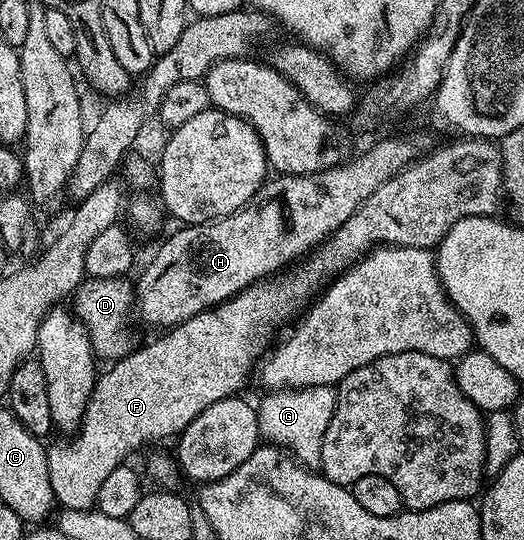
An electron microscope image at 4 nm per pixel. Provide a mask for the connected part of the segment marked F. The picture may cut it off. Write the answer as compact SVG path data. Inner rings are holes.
M458 138L455 144L446 144L435 147L433 150L426 153L421 160L415 160L413 164L409 164L402 172L397 172L395 176L388 182L384 182L384 186L380 186L380 190L376 190L376 194L372 194L372 198L368 198L364 202L364 206L360 206L360 210L356 210L356 214L352 214L352 218L348 218L348 222L344 222L344 226L340 226L338 231L333 236L329 237L325 242L318 245L313 252L305 257L304 262L297 265L295 272L287 271L285 274L275 275L273 278L267 278L257 284L252 284L245 288L240 294L236 294L230 300L225 300L224 303L216 305L214 308L204 310L200 314L196 314L192 318L188 318L182 324L176 327L163 331L155 338L151 344L135 347L134 351L123 356L120 360L115 360L109 365L110 368L106 373L99 375L94 382L94 392L90 396L88 406L84 410L84 418L82 425L78 427L76 434L69 438L62 438L59 444L50 444L46 449L46 457L48 458L48 478L52 482L52 494L55 501L62 508L71 508L72 510L88 510L94 508L98 503L98 495L100 494L100 486L104 486L104 478L108 478L108 474L112 474L112 470L116 470L120 464L125 464L131 458L137 448L145 446L149 440L162 440L165 436L171 438L177 437L191 422L204 410L208 410L208 406L212 406L212 402L220 402L229 396L239 395L243 390L242 387L246 384L246 379L251 379L252 373L255 371L256 365L259 363L260 357L267 351L268 345L271 343L270 335L274 332L274 324L282 324L285 320L293 321L299 315L299 312L310 302L315 299L316 293L329 281L331 278L346 271L350 265L362 259L371 248L375 246L393 246L396 248L429 248L433 249L442 239L444 234L448 234L448 230L452 230L452 226L456 226L456 222L460 222L460 218L468 218L469 216L494 216L497 213L498 203L501 205L504 200L502 191L502 153L497 147L494 148L489 139L486 138Z

